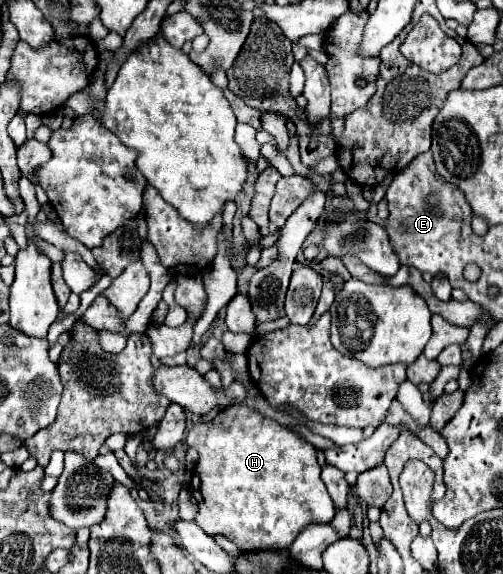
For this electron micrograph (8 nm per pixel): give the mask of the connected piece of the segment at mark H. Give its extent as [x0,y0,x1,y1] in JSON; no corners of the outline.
[189,404,335,550]

